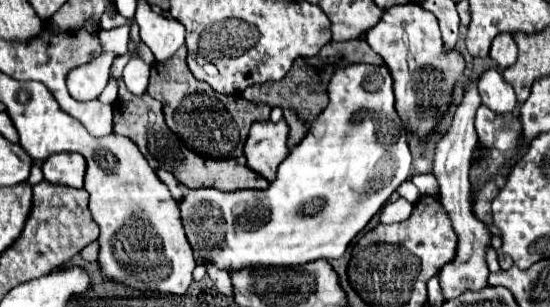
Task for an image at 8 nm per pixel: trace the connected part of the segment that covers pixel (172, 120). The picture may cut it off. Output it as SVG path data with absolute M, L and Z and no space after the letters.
M181 47L169 61L163 61L163 63L155 63L151 67L151 81L149 81L149 89L147 93L161 101L163 105L163 113L165 113L165 121L167 121L167 127L191 149L195 151L197 155L203 155L203 157L213 157L213 159L223 159L223 157L237 157L237 155L243 155L243 147L245 147L245 141L247 141L247 135L249 135L249 129L255 121L269 121L269 113L271 113L271 107L265 105L265 103L251 103L251 101L245 101L241 95L223 95L213 91L211 85L207 85L205 81L199 81L191 69L187 67L187 47Z

